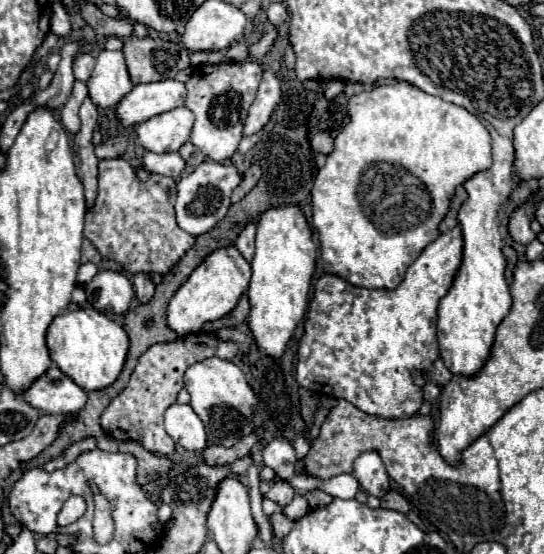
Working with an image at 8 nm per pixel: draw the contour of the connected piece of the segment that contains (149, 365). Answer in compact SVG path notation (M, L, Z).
M184 336L168 344L156 344L150 346L140 358L138 364L126 384L126 388L108 404L108 408L102 412L100 424L106 434L110 434L116 440L136 440L146 450L170 456L174 452L174 442L164 430L164 412L170 404L176 402L176 394L182 390L182 376L190 364L202 362L206 358L218 356L230 360L238 354L238 346L234 342L220 342L216 336L210 336L208 344L198 344L194 336Z

